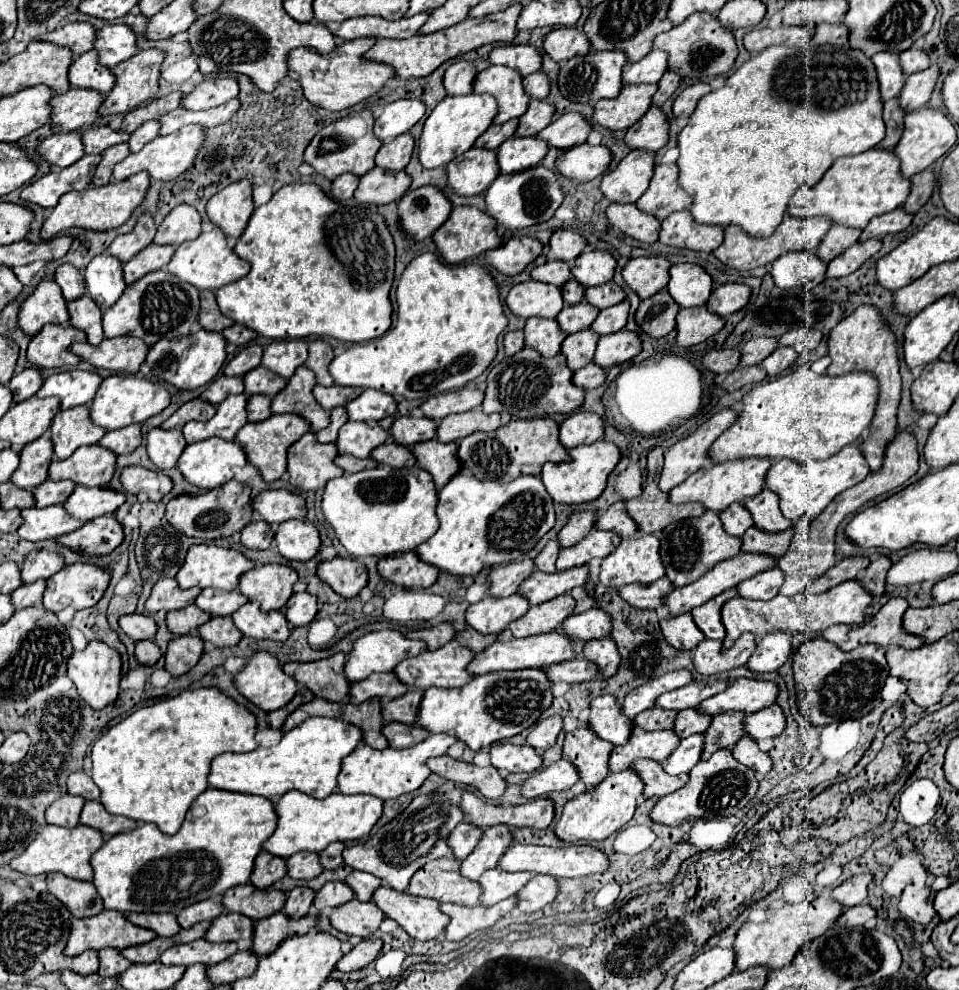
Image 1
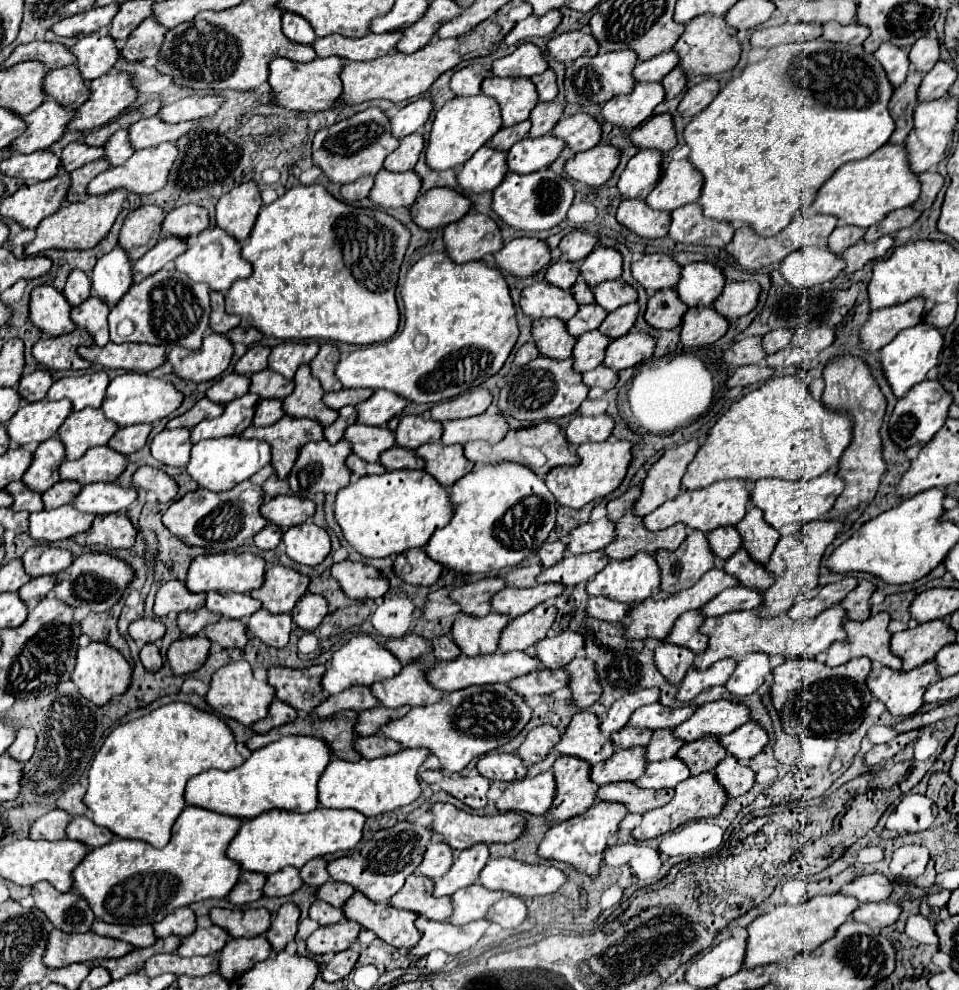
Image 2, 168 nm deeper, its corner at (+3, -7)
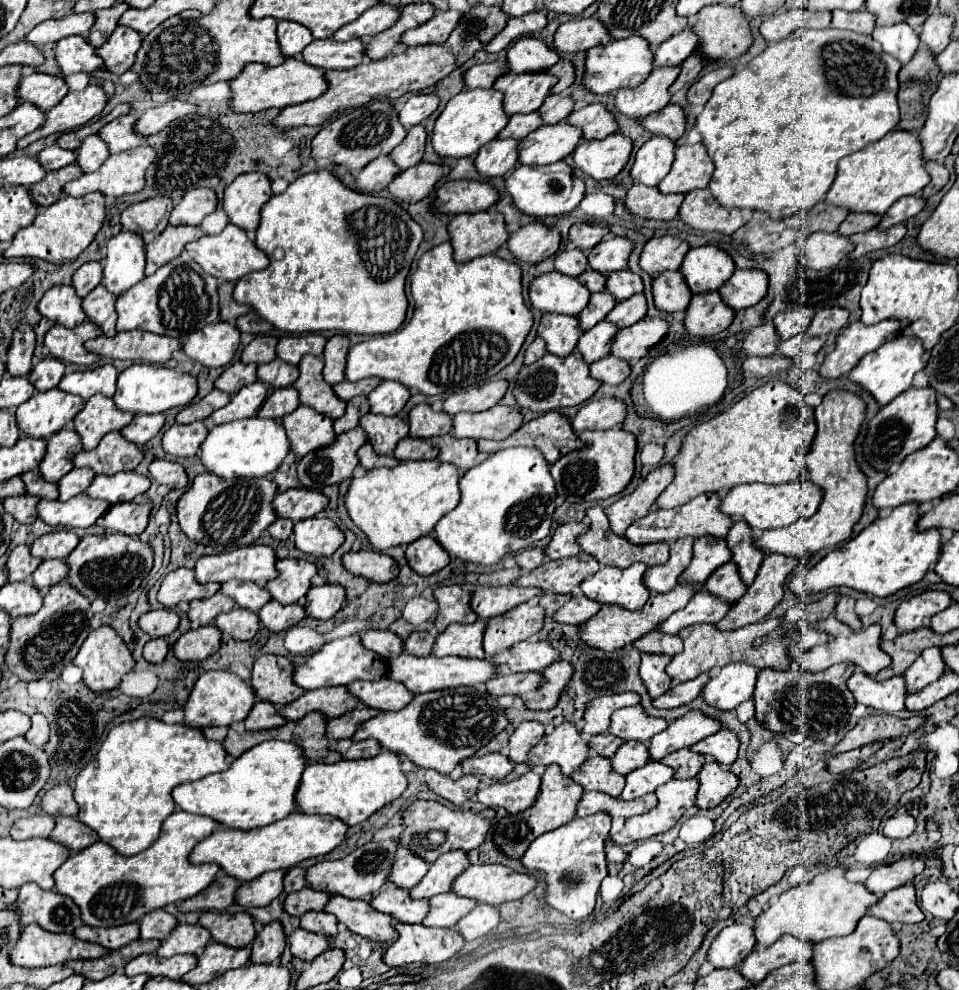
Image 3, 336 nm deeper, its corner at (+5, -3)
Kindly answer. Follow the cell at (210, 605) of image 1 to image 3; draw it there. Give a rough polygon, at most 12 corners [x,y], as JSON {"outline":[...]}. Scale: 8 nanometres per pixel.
{"outline":[[224,582],[222,594],[240,608],[258,612],[272,600],[254,582]]}

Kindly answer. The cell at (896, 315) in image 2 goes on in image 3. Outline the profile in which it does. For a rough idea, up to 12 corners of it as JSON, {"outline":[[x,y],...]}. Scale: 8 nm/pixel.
{"outline":[[894,320],[844,328],[820,366],[822,378],[848,374],[864,354],[892,340]]}

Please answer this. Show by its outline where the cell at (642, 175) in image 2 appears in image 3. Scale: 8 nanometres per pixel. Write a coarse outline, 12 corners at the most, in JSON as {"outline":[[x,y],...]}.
{"outline":[[652,136],[636,154],[632,178],[656,186],[674,162],[676,144]]}

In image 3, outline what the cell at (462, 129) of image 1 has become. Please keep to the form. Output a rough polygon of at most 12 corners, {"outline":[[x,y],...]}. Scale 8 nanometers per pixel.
{"outline":[[462,90],[436,120],[440,156],[466,158],[508,124],[504,94]]}

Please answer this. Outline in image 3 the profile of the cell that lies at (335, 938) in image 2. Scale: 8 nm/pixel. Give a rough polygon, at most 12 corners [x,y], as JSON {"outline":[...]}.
{"outline":[[296,928],[288,936],[292,956],[314,960],[330,948],[324,936]]}

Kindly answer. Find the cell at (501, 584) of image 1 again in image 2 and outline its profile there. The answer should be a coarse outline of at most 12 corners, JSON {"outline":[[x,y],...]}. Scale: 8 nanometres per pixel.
{"outline":[[490,576],[452,590],[462,612],[486,616],[492,596],[506,588]]}

